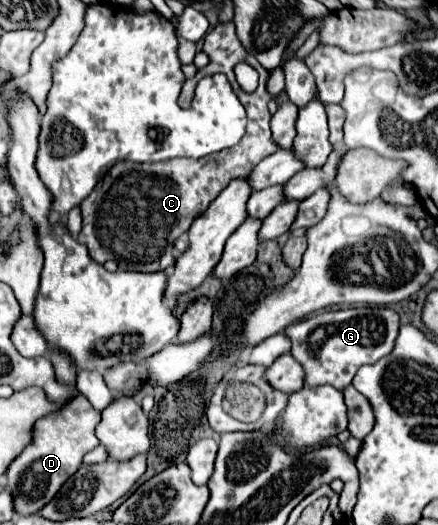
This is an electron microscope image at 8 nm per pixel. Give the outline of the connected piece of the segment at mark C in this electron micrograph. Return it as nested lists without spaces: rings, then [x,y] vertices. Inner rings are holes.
[[[233,22],[217,24],[211,32],[207,32],[203,42],[203,52],[209,54],[209,64],[203,70],[185,81],[178,104],[188,109],[194,98],[197,83],[205,74],[223,72],[243,108],[247,110],[247,132],[233,148],[219,152],[217,156],[207,156],[201,160],[165,160],[157,164],[133,164],[129,160],[117,162],[93,188],[93,192],[81,204],[83,214],[83,230],[79,232],[79,242],[89,248],[89,256],[103,264],[107,260],[117,260],[121,270],[137,270],[137,272],[163,272],[173,266],[173,242],[189,230],[189,224],[195,216],[207,210],[207,206],[217,198],[217,194],[233,180],[241,176],[249,176],[249,172],[263,160],[265,156],[277,150],[271,140],[269,120],[271,114],[267,104],[273,100],[273,94],[267,90],[269,72],[243,48],[239,38],[235,36]],[[239,62],[251,64],[259,72],[259,88],[253,94],[247,94],[239,88],[233,66]]]

